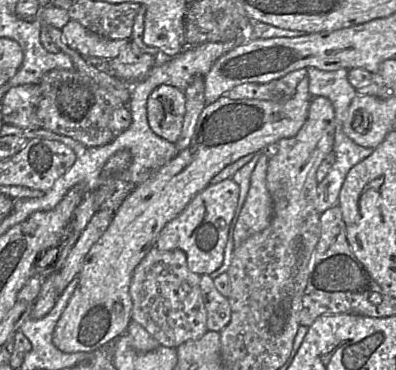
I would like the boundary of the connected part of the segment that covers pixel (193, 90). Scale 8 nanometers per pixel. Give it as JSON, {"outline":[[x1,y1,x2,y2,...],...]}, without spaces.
{"outline":[[196,76,184,91,185,114,179,138,174,143,178,152,188,145,198,117,207,104,204,96,204,81,204,76]]}

